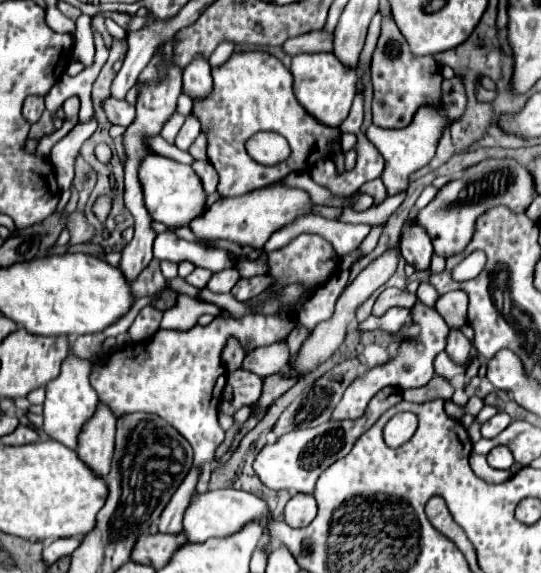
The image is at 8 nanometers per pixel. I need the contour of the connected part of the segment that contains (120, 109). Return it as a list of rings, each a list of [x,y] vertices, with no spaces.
[[[107,98],[107,100],[103,100],[103,108],[105,108],[107,120],[111,124],[121,124],[121,126],[127,128],[135,118],[135,108],[127,100]]]

